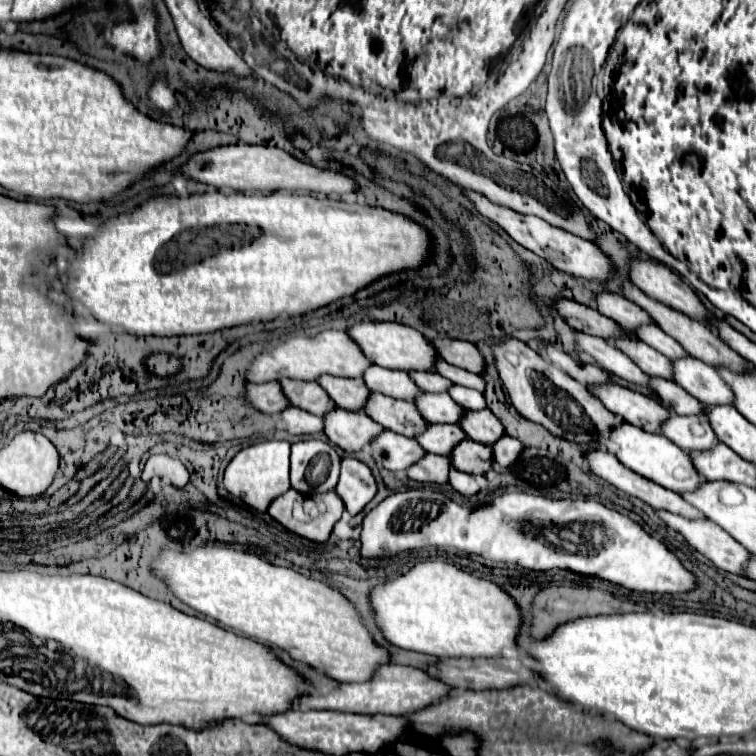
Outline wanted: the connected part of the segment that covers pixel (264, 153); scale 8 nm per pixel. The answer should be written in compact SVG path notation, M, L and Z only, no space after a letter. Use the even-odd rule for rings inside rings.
M231 144L221 146L203 154L195 154L189 164L185 166L185 174L191 178L215 186L215 188L233 188L237 192L249 192L249 190L311 190L311 192L323 192L323 194L349 194L357 192L359 186L351 176L345 176L343 172L331 172L321 170L313 164L301 162L295 156L287 154L281 148L271 146L251 146L251 144Z

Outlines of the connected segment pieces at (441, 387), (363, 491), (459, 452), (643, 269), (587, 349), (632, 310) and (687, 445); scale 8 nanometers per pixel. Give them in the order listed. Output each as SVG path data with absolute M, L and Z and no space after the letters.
M409 372L409 376L423 392L447 392L453 386L451 380L443 378L437 372Z
M345 458L341 462L341 476L335 492L343 500L345 510L355 516L377 494L377 482L367 464L359 462L357 458Z
M463 440L461 444L455 446L451 454L453 466L457 470L481 476L485 476L491 470L491 458L493 458L493 448L487 448L485 444L473 440Z
M633 260L631 280L653 300L677 312L685 312L685 316L689 318L703 322L711 320L711 312L703 306L697 292L667 266L655 264L651 260Z
M577 332L577 344L585 354L589 354L607 372L627 382L633 382L637 386L649 388L649 374L641 372L641 368L637 368L637 364L633 364L629 356L625 356L619 348L613 348L613 344L609 344L607 340Z
M601 292L595 302L597 302L597 310L601 314L613 318L623 328L635 330L635 328L641 328L641 324L655 324L655 320L645 310L641 310L641 306L631 304L631 300L619 296L619 294Z
M673 414L667 420L667 424L663 424L661 434L667 436L671 442L675 442L679 448L685 448L685 452L705 452L719 444L705 416Z

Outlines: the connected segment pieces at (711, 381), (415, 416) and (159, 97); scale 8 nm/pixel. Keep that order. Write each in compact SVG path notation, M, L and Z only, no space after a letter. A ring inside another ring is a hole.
M681 358L673 362L673 370L675 382L705 406L733 406L733 392L729 392L729 386L717 376L715 368L697 358Z
M371 394L365 404L365 414L403 436L419 436L429 422L419 416L417 406L409 400L397 400L383 394Z
M157 80L157 82L153 84L149 96L151 96L151 100L153 100L161 110L165 110L165 112L175 106L175 98L173 98L171 90L167 88L167 84L165 84L163 80Z

